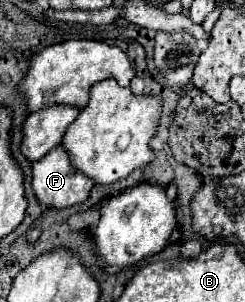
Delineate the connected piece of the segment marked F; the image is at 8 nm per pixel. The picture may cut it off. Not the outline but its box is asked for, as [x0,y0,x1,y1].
[32,145,94,207]

